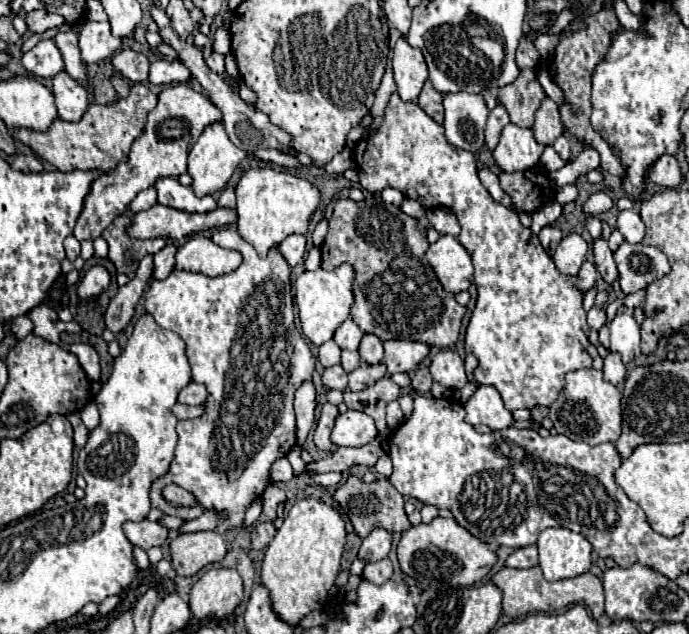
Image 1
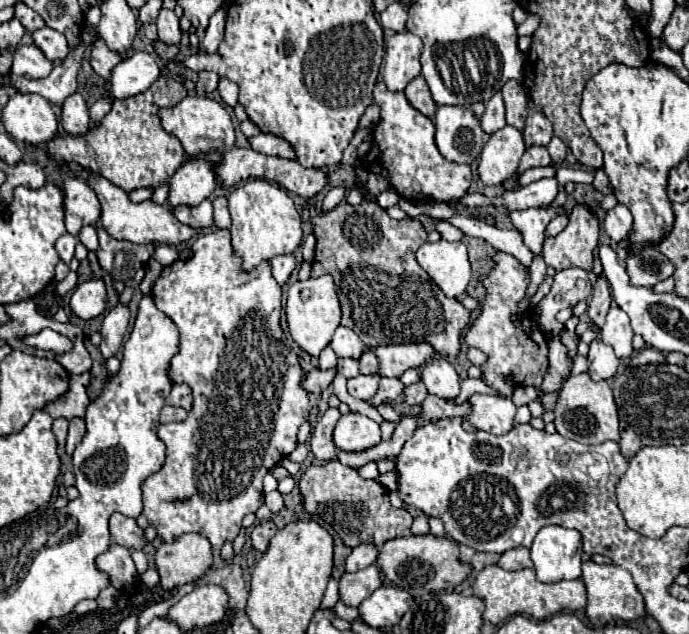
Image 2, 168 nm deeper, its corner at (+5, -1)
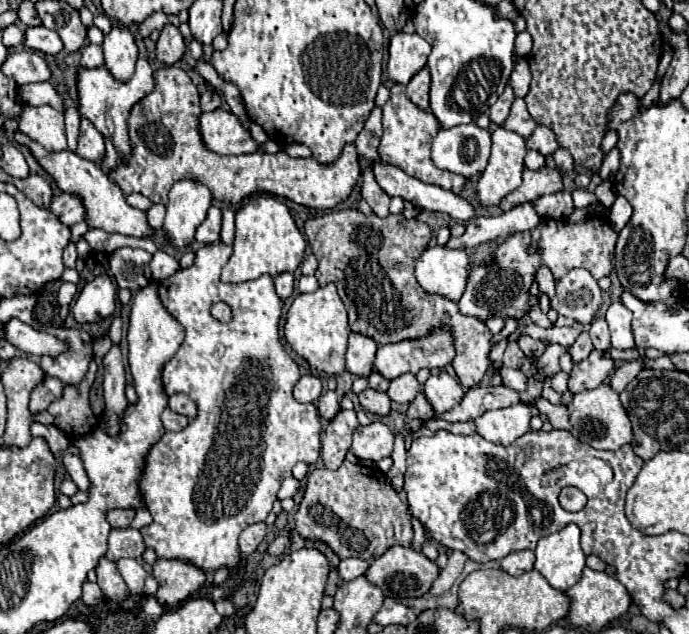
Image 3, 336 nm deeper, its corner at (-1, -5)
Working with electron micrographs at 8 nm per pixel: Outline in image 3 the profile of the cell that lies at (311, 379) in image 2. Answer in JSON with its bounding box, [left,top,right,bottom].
[293,375,321,403]

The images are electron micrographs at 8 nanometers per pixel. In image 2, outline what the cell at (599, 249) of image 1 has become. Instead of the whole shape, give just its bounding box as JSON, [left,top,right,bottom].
[587,275,611,327]

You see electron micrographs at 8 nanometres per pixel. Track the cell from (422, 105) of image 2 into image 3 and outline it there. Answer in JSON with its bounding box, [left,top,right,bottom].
[405,67,431,111]

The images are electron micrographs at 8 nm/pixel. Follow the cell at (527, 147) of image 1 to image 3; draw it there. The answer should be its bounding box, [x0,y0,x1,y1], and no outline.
[475,127,527,207]

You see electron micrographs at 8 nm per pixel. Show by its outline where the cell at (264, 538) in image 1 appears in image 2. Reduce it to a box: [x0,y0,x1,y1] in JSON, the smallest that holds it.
[251,521,277,551]

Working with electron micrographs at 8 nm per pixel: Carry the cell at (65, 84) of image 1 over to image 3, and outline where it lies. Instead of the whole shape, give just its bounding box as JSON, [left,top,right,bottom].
[77,119,105,163]

